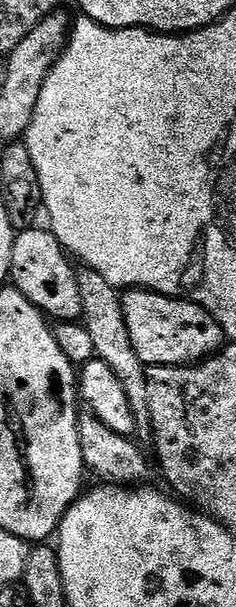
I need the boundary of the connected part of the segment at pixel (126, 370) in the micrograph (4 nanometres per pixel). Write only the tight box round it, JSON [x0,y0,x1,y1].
[76,267,152,441]

